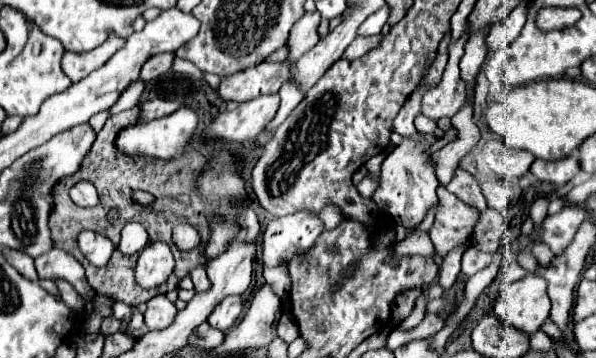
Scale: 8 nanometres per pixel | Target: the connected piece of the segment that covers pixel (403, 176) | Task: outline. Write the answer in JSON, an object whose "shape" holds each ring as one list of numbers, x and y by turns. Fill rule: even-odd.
{"shape":[[403,139,403,143,401,143,399,147,395,147,395,149,387,155,387,159,383,161,383,165,381,165,381,183,379,183,377,191,373,193,373,201,377,203,377,207,379,207,381,211,389,213,389,215,393,217,393,221,395,221,395,223,401,223,403,227,415,227,415,225,419,225,419,223,425,219,425,215,427,215,427,211,431,209,431,205,437,203,435,189,437,189,439,183,437,183,437,177,435,177,435,173,433,173,433,167,429,165,427,149,429,149,429,145,427,145,425,149,421,149,421,145,413,145,413,141]]}

